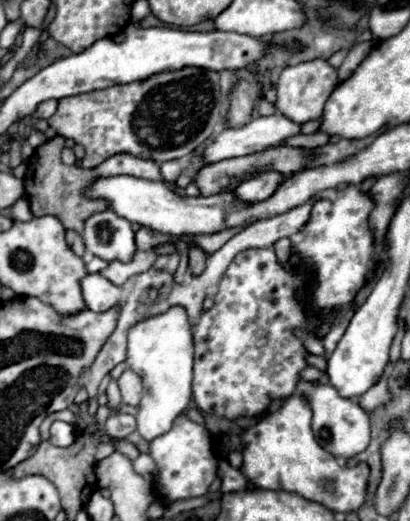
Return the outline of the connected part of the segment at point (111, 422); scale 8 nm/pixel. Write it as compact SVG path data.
M112 412L104 424L106 434L110 434L112 438L126 438L130 432L136 430L136 418L130 414L122 414L122 412Z

